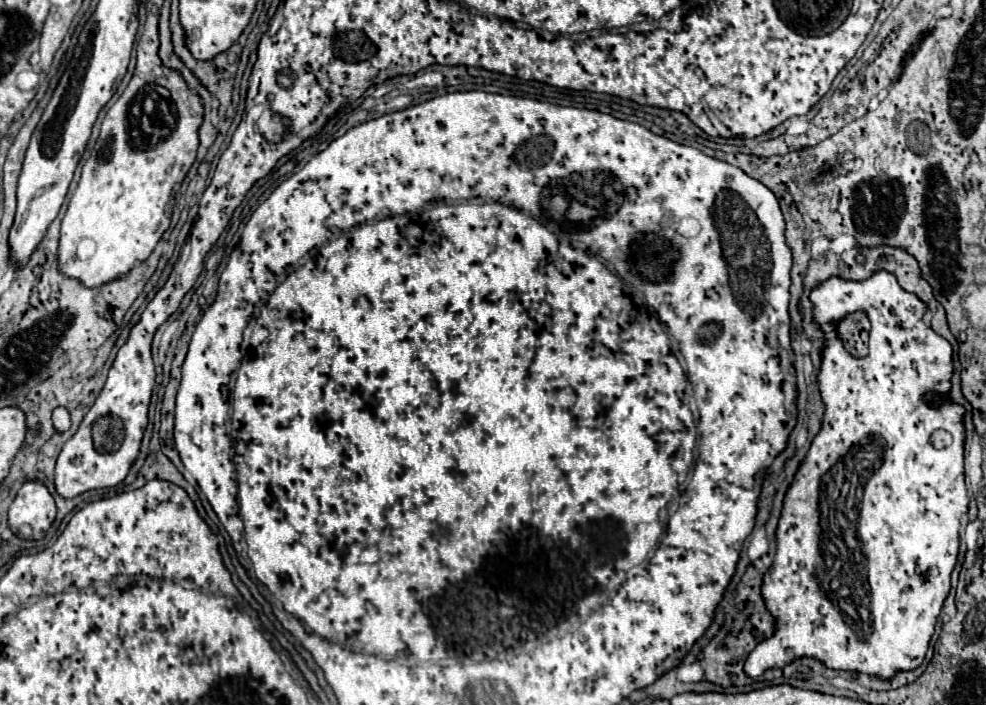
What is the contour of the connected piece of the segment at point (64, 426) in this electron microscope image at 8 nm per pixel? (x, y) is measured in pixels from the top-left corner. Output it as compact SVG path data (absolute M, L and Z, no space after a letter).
M57 407L57 409L53 411L53 425L55 425L55 429L57 429L59 433L67 431L67 429L71 427L69 411L67 411L67 409L63 409L63 407Z

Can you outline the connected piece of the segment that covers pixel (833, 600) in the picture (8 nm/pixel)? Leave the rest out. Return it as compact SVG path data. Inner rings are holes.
M877 271L869 279L863 279L863 281L847 281L841 277L829 277L821 281L815 289L811 289L809 301L813 305L813 321L819 325L823 339L825 339L819 375L817 375L821 399L825 405L823 425L821 425L821 431L813 437L811 447L805 459L801 461L791 487L785 493L781 517L779 517L777 531L775 531L775 539L777 539L775 561L773 561L773 567L763 575L761 595L763 595L767 611L775 617L775 633L771 639L765 639L765 643L759 643L749 653L749 659L745 659L745 675L759 677L767 669L785 667L801 657L813 657L829 669L857 671L857 673L865 673L865 675L879 677L879 679L891 679L899 671L917 669L925 659L931 635L935 633L935 621L951 589L951 571L957 563L957 553L959 553L961 515L965 515L969 509L967 487L963 481L963 453L961 453L963 443L965 443L965 425L963 425L965 409L959 403L953 403L953 399L949 399L951 375L953 375L953 347L947 339L939 337L923 321L923 315L927 313L927 303L923 303L915 293L905 291L897 283L897 277L889 271ZM853 311L863 311L867 319L871 321L869 353L867 357L861 357L861 359L849 355L841 339L837 339L837 323ZM927 393L933 393L931 405L925 401ZM937 429L945 429L953 435L953 443L949 447L935 449L929 443L931 433Z

